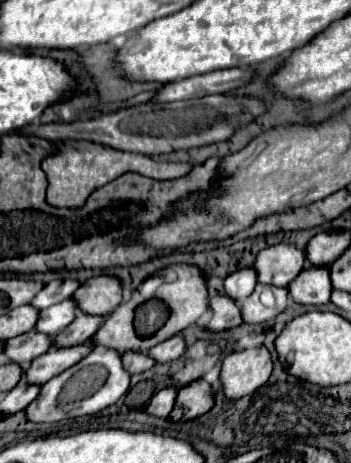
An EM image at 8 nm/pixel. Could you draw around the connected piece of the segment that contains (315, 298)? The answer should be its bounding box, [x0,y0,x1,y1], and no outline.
[288,263,332,305]

